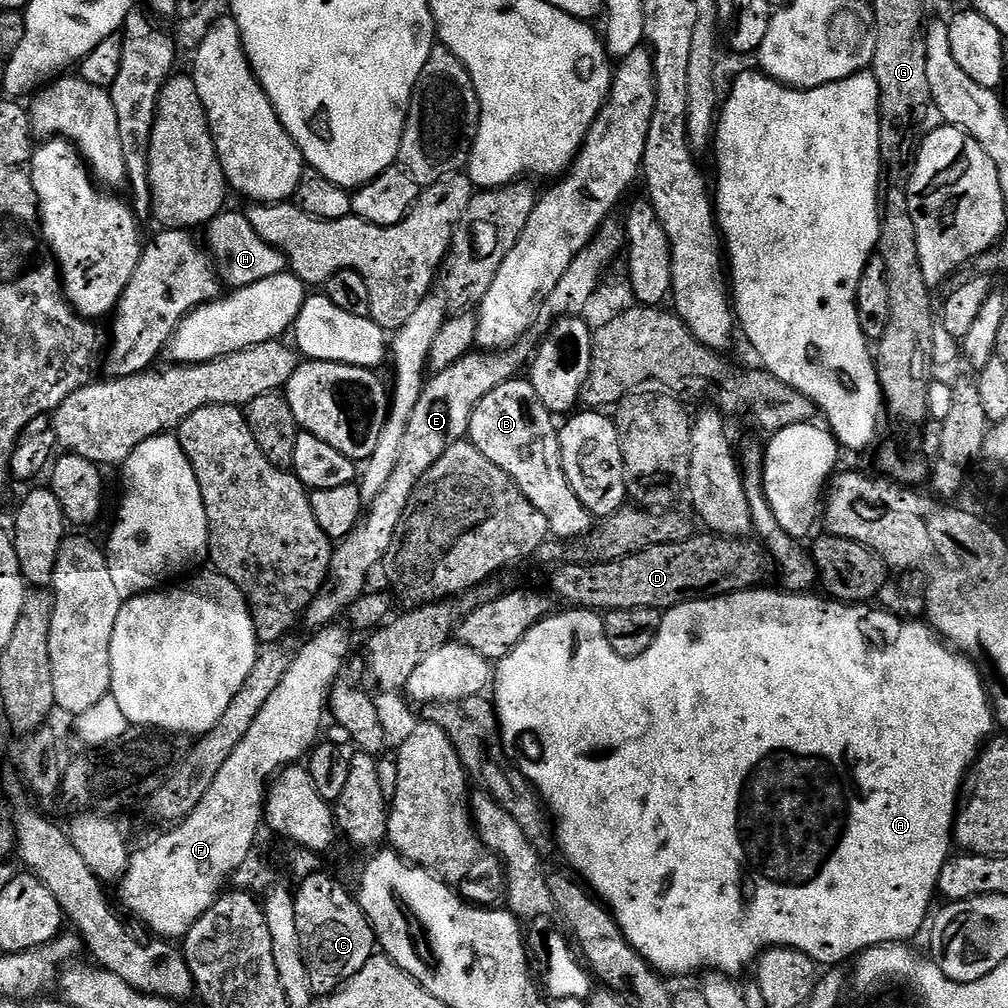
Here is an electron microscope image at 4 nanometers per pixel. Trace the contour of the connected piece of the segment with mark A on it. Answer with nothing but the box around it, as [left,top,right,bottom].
[494,586,994,978]

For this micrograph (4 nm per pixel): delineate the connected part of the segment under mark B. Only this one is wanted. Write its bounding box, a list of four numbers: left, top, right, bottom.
[467,379,594,542]

